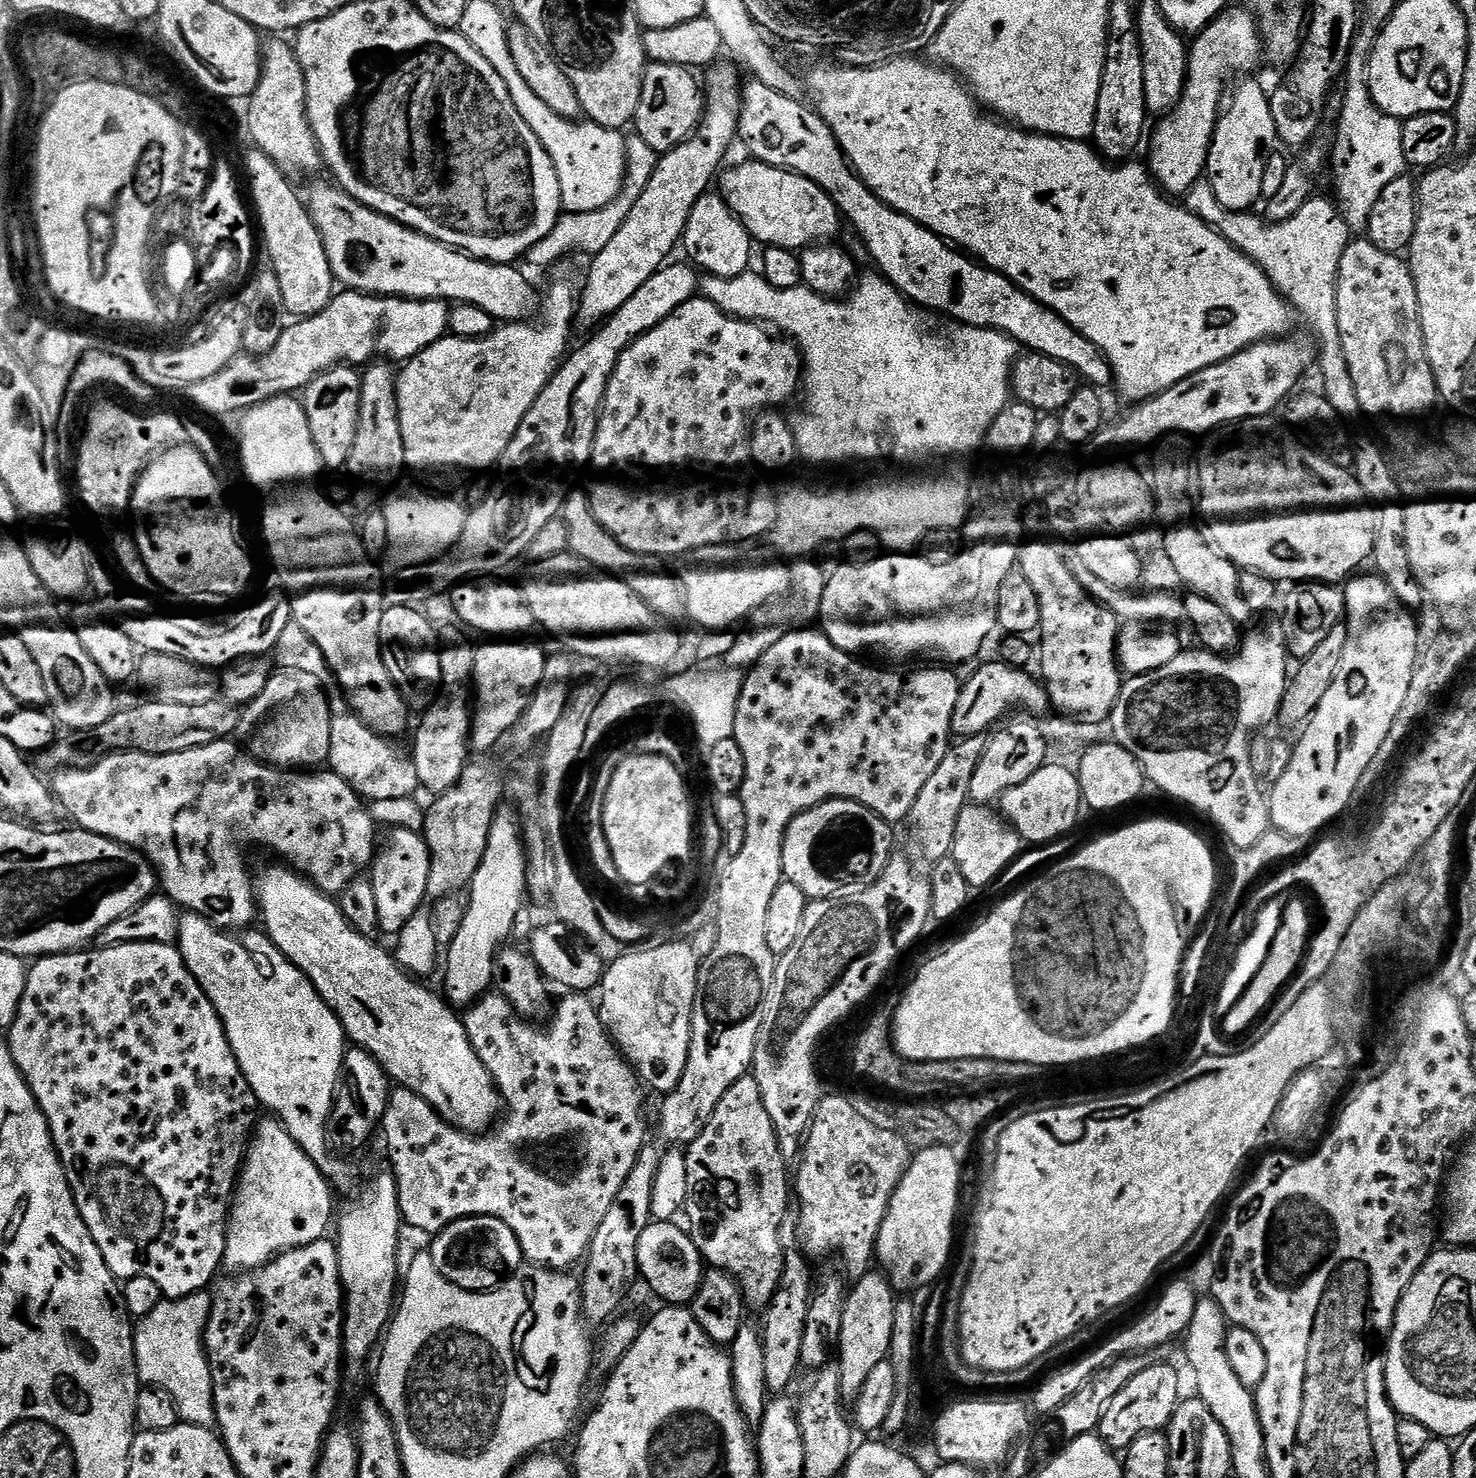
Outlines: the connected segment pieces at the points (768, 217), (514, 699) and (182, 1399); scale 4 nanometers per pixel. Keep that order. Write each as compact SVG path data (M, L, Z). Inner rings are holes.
M751 160L725 169L718 176L718 192L760 246L803 250L809 244L835 241L840 232L842 217L826 190L785 168Z
M488 642L485 648L475 649L472 671L474 711L470 733L470 744L475 751L477 748L480 752L488 752L511 733L542 682L546 652L536 644L514 643L518 642Z
M207 1291L195 1292L181 1300L161 1299L150 1314L139 1317L135 1325L136 1369L145 1385L165 1388L174 1398L181 1421L212 1428L216 1422L212 1375L208 1353L204 1351L204 1325L212 1309Z

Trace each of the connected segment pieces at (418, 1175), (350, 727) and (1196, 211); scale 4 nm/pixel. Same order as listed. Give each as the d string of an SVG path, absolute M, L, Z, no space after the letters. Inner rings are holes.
M485 994L471 1005L463 1013L464 1029L474 1046L474 1050L482 1058L486 1070L496 1083L496 1091L499 1098L506 1105L506 1111L497 1119L496 1123L488 1129L486 1134L476 1135L470 1132L462 1132L452 1124L447 1124L434 1109L424 1101L421 1096L414 1094L409 1088L393 1087L388 1093L388 1105L382 1121L382 1136L384 1132L384 1144L388 1147L388 1160L392 1177L396 1180L398 1190L398 1206L400 1207L400 1219L405 1225L417 1228L420 1232L435 1234L441 1232L446 1226L450 1226L455 1220L461 1220L467 1216L489 1216L498 1218L514 1230L514 1234L520 1243L520 1249L525 1261L529 1265L538 1268L550 1268L553 1270L572 1270L587 1257L588 1248L592 1245L594 1234L598 1226L602 1226L602 1218L606 1218L606 1210L614 1206L614 1198L622 1190L626 1178L634 1170L639 1162L644 1145L644 1116L640 1113L640 1088L635 1068L624 1059L619 1048L616 1047L612 1037L604 1028L597 1005L588 1001L584 994L568 994L565 1000L555 1005L546 1026L537 1026L535 1023L521 1019L512 1008L510 1002L499 994Z
M333 699L331 706L332 733L328 755L331 771L338 773L361 798L368 802L415 797L417 795L415 792L418 792L420 788L420 780L416 777L416 768L411 759L404 758L404 761L396 768L394 757L388 756L384 760L385 741L375 732L368 731L368 728L352 715L343 699Z
M1206 178L1190 186L1190 190L1182 197L1182 203L1190 210L1190 214L1202 218L1202 222L1206 222L1206 226L1210 226L1222 238L1226 238L1226 242L1230 242L1240 252L1245 252L1264 271L1266 278L1270 278L1276 291L1288 301L1289 305L1299 315L1300 312L1304 315L1305 322L1312 327L1312 332L1320 343L1320 380L1324 383L1322 395L1330 402L1330 406L1334 406L1334 410L1341 417L1359 417L1361 411L1358 394L1354 390L1354 382L1346 366L1346 356L1342 354L1342 336L1338 334L1338 296L1336 294L1338 270L1342 262L1342 254L1350 243L1350 229L1345 224L1337 205L1332 200L1331 202L1323 200L1322 196L1320 194L1313 196L1311 200L1304 203L1302 210L1298 210L1298 214L1282 222L1269 222L1263 215L1255 216L1257 213L1252 210L1246 212L1226 210L1226 206L1218 202L1214 190L1210 190L1210 182Z

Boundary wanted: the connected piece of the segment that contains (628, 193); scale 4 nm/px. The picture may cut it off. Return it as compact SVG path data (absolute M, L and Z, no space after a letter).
M635 132L627 135L624 140L626 142L626 170L624 171L622 190L619 191L617 198L612 199L610 203L602 206L599 210L563 213L555 223L553 230L550 230L545 238L536 242L525 252L525 262L527 261L536 268L544 268L552 265L558 258L572 250L580 250L586 252L588 256L593 256L600 253L611 238L618 234L619 227L622 226L627 215L638 202L638 198L642 196L642 191L645 190L647 183L650 182L660 157L659 153L656 153Z

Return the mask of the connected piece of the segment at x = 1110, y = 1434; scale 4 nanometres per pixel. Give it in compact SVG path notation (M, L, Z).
M1149 1363L1146 1370L1134 1374L1134 1378L1114 1394L1112 1401L1104 1405L1098 1421L1098 1435L1113 1450L1128 1449L1140 1435L1167 1429L1181 1396L1180 1378L1175 1370L1168 1364Z

